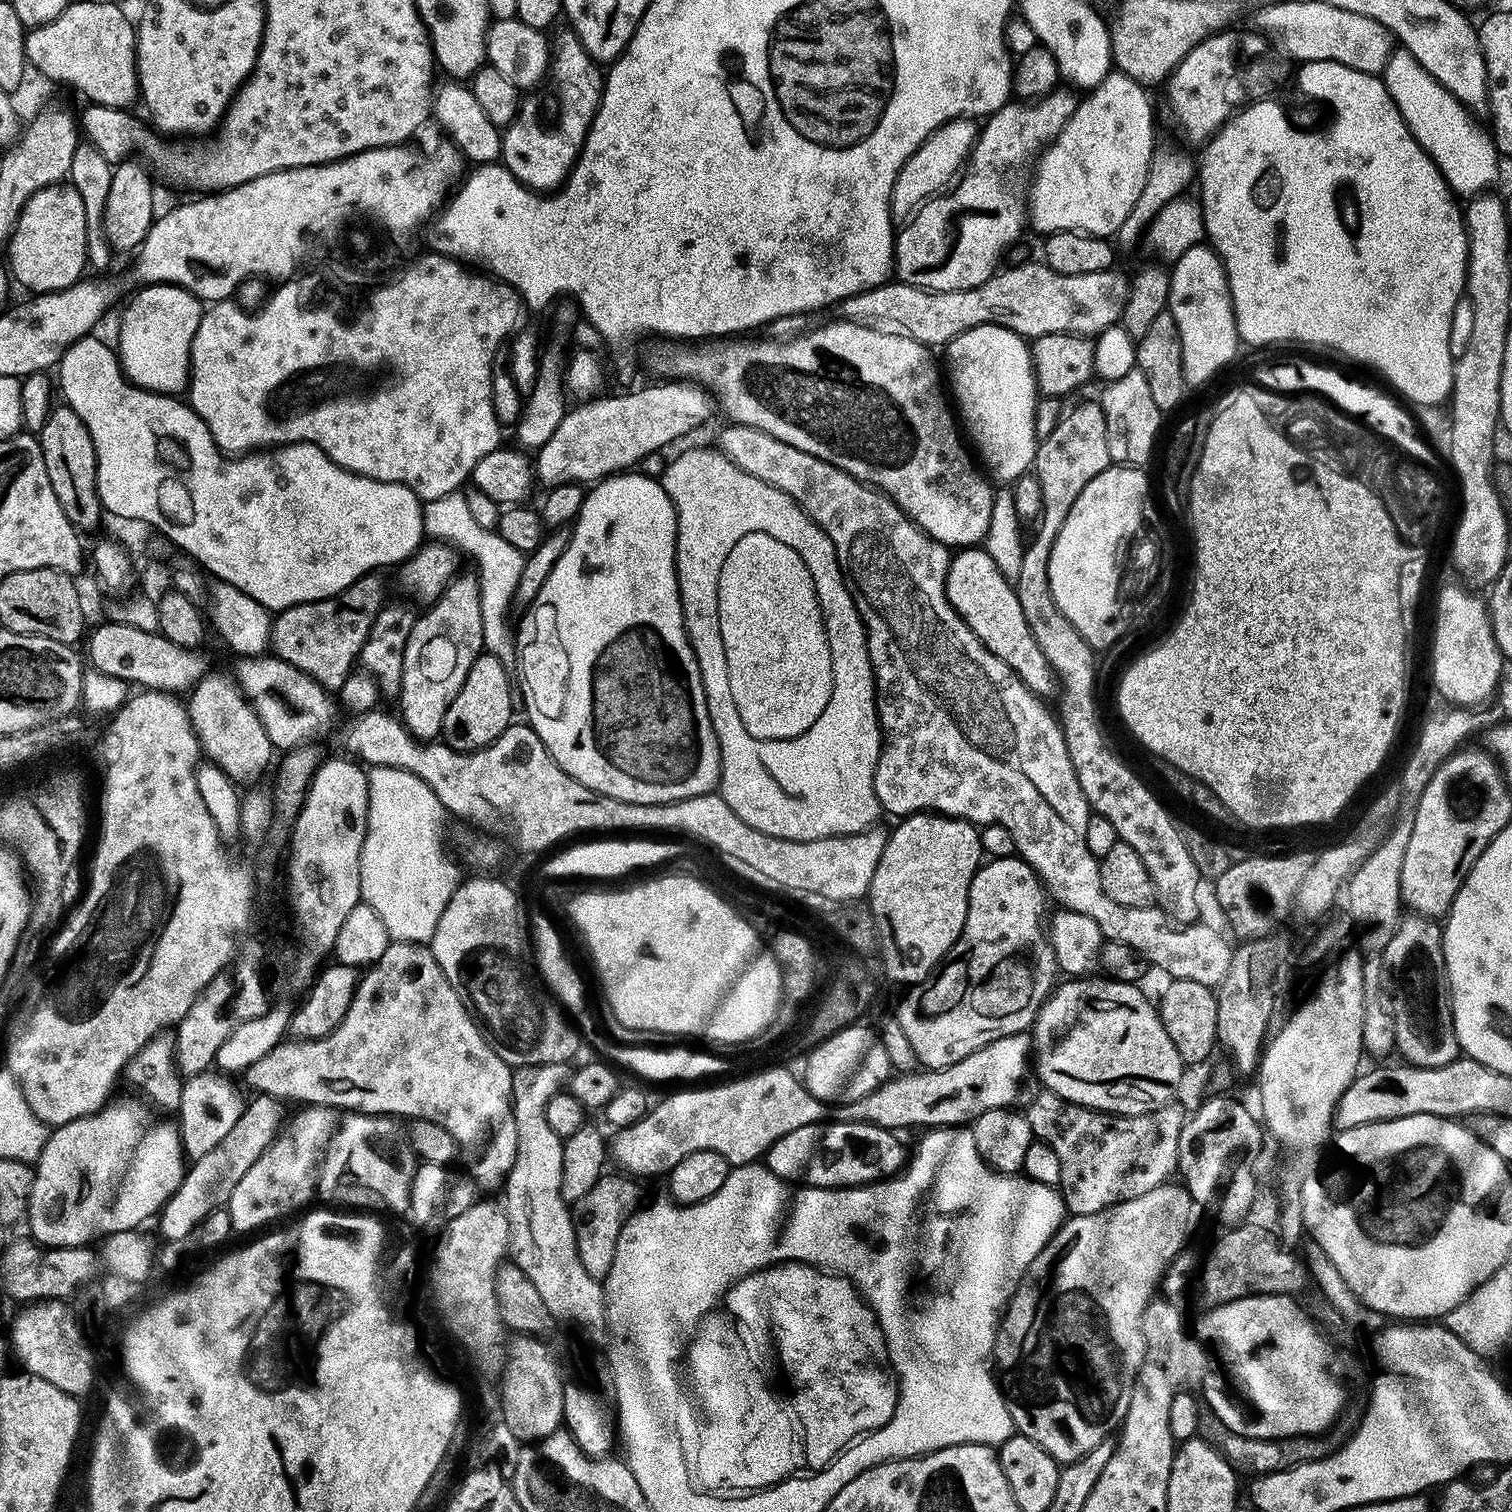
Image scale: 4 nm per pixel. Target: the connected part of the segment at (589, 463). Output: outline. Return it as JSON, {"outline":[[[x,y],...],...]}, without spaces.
{"outline":[[[671,380],[669,382],[656,382],[648,384],[637,392],[624,392],[621,396],[604,396],[580,402],[577,408],[569,407],[562,422],[534,456],[534,480],[544,490],[551,490],[565,482],[579,482],[588,486],[599,482],[606,476],[613,475],[621,470],[631,469],[639,460],[647,458],[651,452],[664,448],[667,444],[675,442],[679,436],[687,434],[691,428],[704,424],[714,412],[714,397],[706,388],[695,382]]]}

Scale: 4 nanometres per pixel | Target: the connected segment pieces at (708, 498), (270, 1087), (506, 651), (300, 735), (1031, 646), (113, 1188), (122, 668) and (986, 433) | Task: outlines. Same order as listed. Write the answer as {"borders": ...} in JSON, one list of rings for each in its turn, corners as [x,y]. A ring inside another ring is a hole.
{"borders":[[[[688,448],[678,453],[665,466],[662,483],[672,505],[676,507],[676,581],[682,602],[684,629],[698,662],[698,674],[702,674],[706,710],[710,714],[710,726],[714,726],[720,751],[719,795],[724,797],[730,810],[734,810],[734,814],[746,822],[746,826],[754,826],[754,830],[774,838],[817,840],[827,836],[853,836],[855,832],[867,832],[882,816],[880,803],[874,794],[874,770],[882,743],[880,719],[876,717],[876,683],[864,623],[856,609],[856,600],[842,578],[834,542],[830,542],[826,530],[814,523],[805,514],[804,508],[794,502],[794,498],[762,482],[762,478],[746,474],[746,470],[736,466],[723,452],[712,448]],[[748,528],[764,528],[764,532],[772,532],[771,537],[793,547],[802,556],[817,590],[826,638],[829,640],[833,693],[818,720],[805,733],[792,740],[760,741],[751,737],[742,726],[727,681],[719,610],[712,602],[712,584],[716,584],[716,572],[720,572],[720,560],[724,560],[728,544],[732,544],[740,532],[748,532]]],[[[389,943],[386,954],[378,958],[378,962],[371,965],[361,975],[360,982],[356,986],[356,993],[350,1002],[350,1010],[346,1010],[346,1018],[326,1038],[317,1040],[306,1040],[297,1038],[288,1038],[274,1046],[266,1058],[258,1058],[254,1066],[250,1066],[247,1072],[243,1073],[243,1080],[252,1084],[254,1090],[263,1096],[271,1096],[279,1102],[293,1100],[296,1106],[323,1106],[326,1108],[338,1108],[349,1112],[362,1112],[365,1114],[391,1114],[396,1118],[411,1118],[412,1120],[429,1120],[438,1122],[454,1138],[454,1142],[461,1149],[468,1152],[476,1152],[476,1161],[472,1164],[470,1176],[477,1185],[489,1184],[490,1187],[496,1188],[504,1180],[504,1175],[508,1171],[515,1169],[518,1164],[518,1153],[520,1143],[518,1142],[518,1122],[512,1113],[512,1074],[513,1065],[508,1064],[498,1055],[490,1045],[488,1039],[484,1036],[483,1031],[474,1019],[469,1005],[466,1003],[463,995],[458,991],[455,984],[448,979],[448,975],[438,966],[434,958],[431,947],[424,944],[413,943]]],[[[457,490],[442,498],[428,500],[423,503],[423,526],[425,533],[440,542],[451,544],[459,551],[467,550],[467,552],[478,562],[476,568],[480,584],[480,602],[482,612],[482,632],[484,650],[491,656],[498,657],[503,660],[510,660],[515,657],[515,639],[512,637],[510,628],[508,632],[508,610],[512,608],[515,601],[515,590],[520,581],[522,570],[525,566],[525,553],[518,550],[516,546],[511,546],[495,529],[490,530],[480,526],[475,521],[471,511],[469,511],[463,491]]],[[[275,654],[240,656],[237,661],[234,679],[264,724],[273,749],[299,748],[327,728],[330,715],[334,712],[333,697],[302,669],[296,669]]],[[[964,546],[953,555],[946,574],[946,598],[950,606],[970,626],[970,630],[1022,682],[1032,693],[1041,698],[1057,691],[1058,681],[1052,668],[1046,662],[1038,642],[1034,642],[1034,634],[1030,634],[1030,626],[1026,626],[1026,614],[1022,614],[1022,606],[1018,606],[1018,594],[1014,584],[1002,576],[990,554],[980,546]]],[[[115,1100],[90,1116],[59,1125],[49,1135],[34,1164],[39,1191],[42,1196],[44,1192],[44,1200],[48,1203],[51,1243],[57,1248],[83,1248],[95,1245],[95,1240],[103,1236],[131,1233],[136,1230],[131,1228],[146,1223],[152,1215],[153,1219],[183,1184],[186,1153],[179,1127],[173,1121],[172,1124],[168,1120],[152,1121],[153,1109],[147,1103]]],[[[105,622],[89,631],[88,660],[93,669],[110,678],[122,679],[129,686],[139,686],[144,690],[159,690],[173,694],[183,693],[195,688],[205,675],[210,672],[208,660],[203,651],[194,648],[183,648],[166,637],[155,632],[147,632],[122,623]]],[[[983,324],[958,334],[958,338],[954,338],[947,344],[946,352],[948,352],[946,380],[950,385],[950,396],[954,401],[955,411],[962,421],[962,428],[967,439],[969,441],[972,439],[976,443],[981,456],[979,459],[982,464],[984,459],[983,467],[993,477],[996,475],[1000,482],[1015,482],[1033,467],[1038,447],[1036,429],[1038,389],[1036,375],[1032,373],[1032,353],[1029,341],[1017,332],[1011,332],[997,324]]]]}

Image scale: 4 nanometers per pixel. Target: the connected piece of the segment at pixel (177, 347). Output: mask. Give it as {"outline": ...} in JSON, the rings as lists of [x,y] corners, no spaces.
{"outline":[[[149,284],[128,304],[120,316],[120,333],[114,339],[120,367],[127,379],[146,392],[180,394],[187,389],[192,367],[192,343],[198,322],[204,317],[205,305],[192,292],[177,284]]]}

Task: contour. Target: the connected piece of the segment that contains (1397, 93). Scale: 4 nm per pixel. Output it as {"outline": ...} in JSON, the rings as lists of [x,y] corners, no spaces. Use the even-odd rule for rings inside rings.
{"outline":[[[1396,50],[1385,65],[1382,79],[1390,98],[1398,106],[1412,136],[1438,166],[1449,188],[1457,197],[1475,198],[1487,193],[1500,176],[1501,157],[1496,142],[1480,129],[1475,115],[1446,86],[1442,86],[1409,52]]]}

